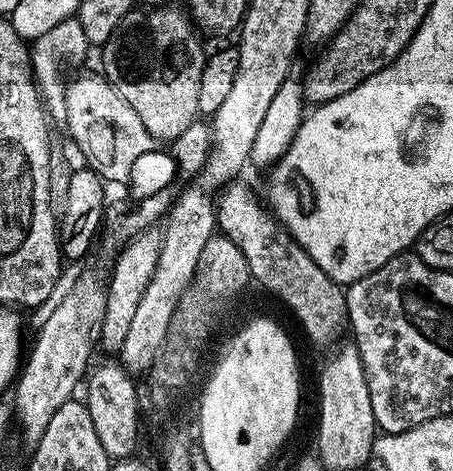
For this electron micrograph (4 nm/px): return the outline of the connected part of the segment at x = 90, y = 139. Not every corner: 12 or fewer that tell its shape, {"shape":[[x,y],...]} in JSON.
{"shape":[[102,74],[66,84],[66,134],[88,168],[128,184],[156,152]]}

